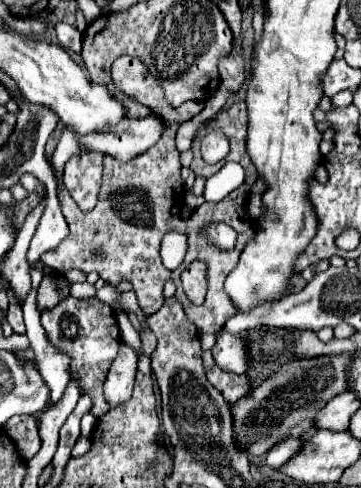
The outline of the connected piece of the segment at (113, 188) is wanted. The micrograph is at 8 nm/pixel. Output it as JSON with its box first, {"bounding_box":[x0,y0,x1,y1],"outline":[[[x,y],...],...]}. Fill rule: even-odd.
{"bounding_box":[41,56,257,334],"outline":[[[123,56],[117,58],[113,64],[113,82],[119,86],[119,89],[134,100],[151,108],[153,114],[163,116],[167,120],[167,132],[163,132],[159,144],[155,144],[153,148],[149,148],[147,152],[135,156],[129,162],[119,162],[113,156],[105,156],[103,158],[103,186],[99,192],[99,202],[97,208],[93,208],[91,212],[83,212],[81,208],[77,208],[75,200],[69,196],[69,192],[61,186],[59,188],[59,200],[61,200],[61,208],[63,208],[63,216],[69,224],[71,234],[67,236],[67,240],[63,240],[57,248],[45,252],[41,256],[41,260],[53,268],[59,270],[61,274],[65,274],[71,268],[79,268],[83,272],[97,272],[105,282],[131,282],[137,298],[139,298],[139,306],[143,308],[143,312],[147,316],[155,314],[161,304],[163,304],[163,284],[171,278],[177,286],[175,298],[183,304],[183,310],[187,314],[187,318],[197,326],[197,330],[201,334],[217,334],[221,330],[221,326],[225,324],[227,318],[231,318],[233,314],[237,314],[237,310],[233,308],[229,296],[223,290],[223,280],[225,276],[233,270],[233,266],[239,260],[239,254],[243,252],[247,240],[253,236],[255,226],[251,226],[251,220],[247,216],[245,210],[245,198],[253,186],[253,182],[257,180],[257,172],[255,166],[251,164],[247,150],[245,150],[245,136],[247,136],[247,106],[245,102],[237,102],[231,108],[223,108],[211,122],[207,122],[197,136],[193,138],[193,162],[191,162],[191,170],[197,176],[209,178],[213,174],[217,174],[223,163],[226,161],[239,162],[247,176],[243,186],[239,186],[237,190],[233,190],[229,196],[225,196],[219,202],[205,202],[197,208],[189,219],[183,220],[179,216],[181,212],[181,204],[183,204],[183,184],[181,184],[181,164],[179,164],[179,152],[175,148],[175,132],[179,128],[179,124],[183,124],[185,120],[193,118],[195,114],[199,114],[199,102],[191,100],[181,104],[179,108],[171,108],[165,100],[163,100],[163,90],[159,88],[159,84],[155,84],[155,78],[147,72],[147,68],[141,64],[139,58],[131,58],[131,56]],[[211,130],[219,130],[225,132],[229,139],[229,154],[227,158],[217,164],[207,164],[201,156],[201,140],[203,134],[211,132]],[[209,222],[225,222],[231,228],[237,230],[237,240],[235,248],[231,252],[219,252],[215,246],[211,246],[209,242],[205,242],[197,232],[199,228],[203,228],[203,224]],[[167,232],[181,232],[187,236],[189,240],[189,264],[193,260],[203,260],[209,266],[209,274],[207,274],[207,298],[201,306],[195,306],[191,300],[187,300],[187,296],[183,294],[183,286],[181,286],[181,272],[187,264],[181,264],[177,270],[167,270],[161,264],[161,240]]]}

